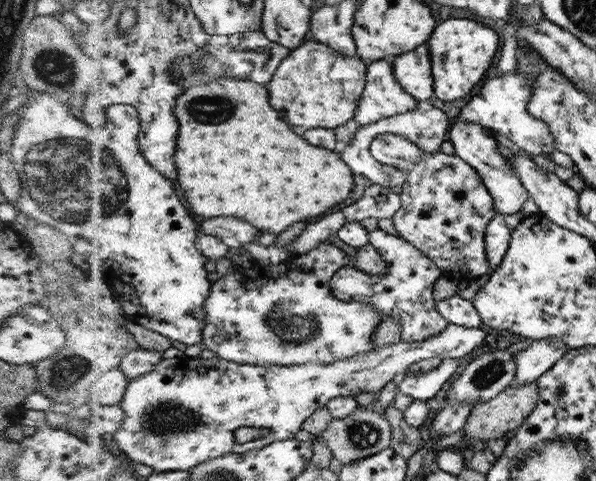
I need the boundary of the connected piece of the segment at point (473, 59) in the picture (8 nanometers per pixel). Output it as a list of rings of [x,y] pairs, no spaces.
[[[471,16],[467,20],[441,20],[430,40],[427,46],[431,48],[431,58],[435,58],[435,94],[445,102],[467,96],[485,78],[485,72],[489,70],[493,58],[496,58],[495,52],[499,48],[497,32],[487,28],[485,24],[477,24],[477,20]]]

